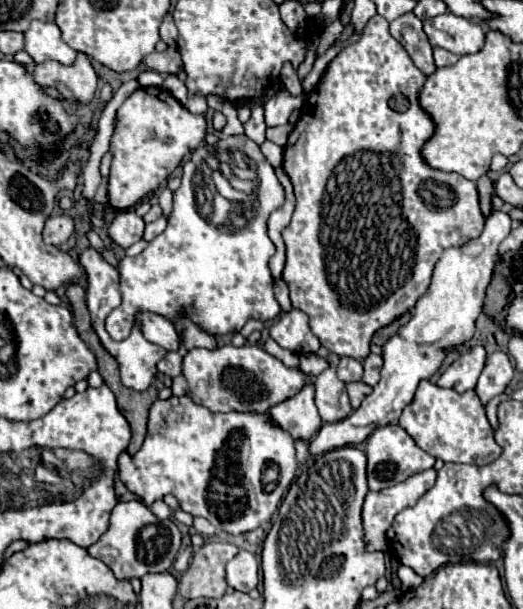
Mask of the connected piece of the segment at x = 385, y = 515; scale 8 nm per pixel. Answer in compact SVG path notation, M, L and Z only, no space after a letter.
M427 469L423 473L417 473L415 477L409 477L407 481L401 481L389 489L383 489L379 493L367 493L365 503L363 503L363 541L365 541L365 549L367 551L387 551L387 539L385 533L391 527L395 515L411 505L415 505L415 501L427 491L431 489L431 485L435 483L437 473L433 469Z

